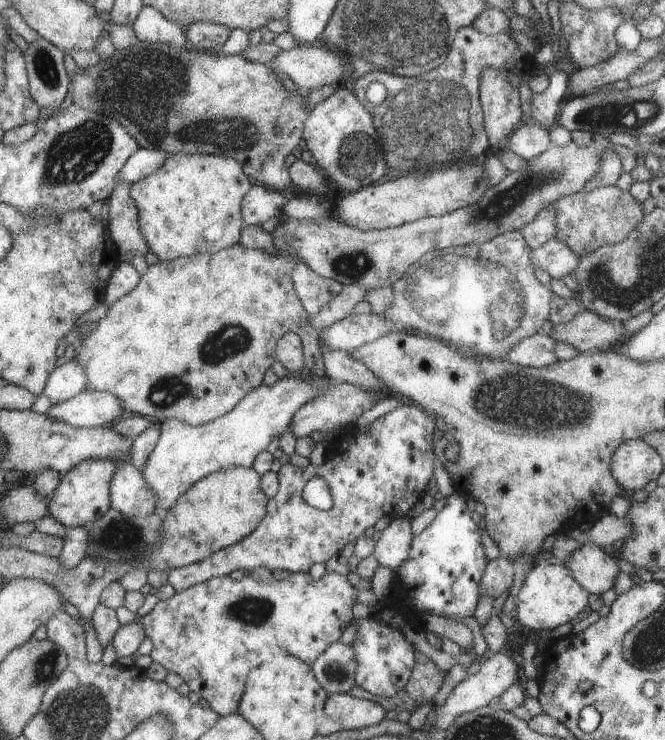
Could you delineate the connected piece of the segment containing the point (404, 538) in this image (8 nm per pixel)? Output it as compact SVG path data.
M394 519L374 542L372 555L382 567L395 570L404 561L413 535L409 531L409 520Z

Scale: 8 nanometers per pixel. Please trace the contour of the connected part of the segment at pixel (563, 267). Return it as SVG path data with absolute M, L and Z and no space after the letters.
M555 239L547 240L541 246L530 249L528 258L531 266L546 272L551 279L569 276L579 261L579 257L575 256L573 251Z

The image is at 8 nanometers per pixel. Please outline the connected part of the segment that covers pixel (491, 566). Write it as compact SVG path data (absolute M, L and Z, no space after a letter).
M500 556L487 562L485 572L479 579L479 596L499 596L507 592L513 582L513 564L507 558Z

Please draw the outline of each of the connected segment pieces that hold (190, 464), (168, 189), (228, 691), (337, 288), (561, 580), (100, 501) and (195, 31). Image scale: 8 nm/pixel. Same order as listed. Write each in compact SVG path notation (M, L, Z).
M309 361L303 370L307 371L307 378L302 378L298 373L301 370L296 370L279 377L271 386L256 386L229 413L214 421L196 427L175 419L162 421L157 444L144 464L139 466L146 483L156 494L156 512L165 512L185 489L209 473L227 467L249 469L254 458L265 451L271 439L279 438L287 430L296 411L307 401L321 397L326 387L339 384L325 374L316 375Z
M170 153L153 174L130 184L130 195L138 214L141 236L149 252L159 261L173 261L195 253L214 253L238 242L241 236L242 198L252 184L235 159L219 155Z
M327 571L319 580L313 580L309 576L309 573L289 573L289 575L282 580L276 581L274 579L269 579L268 581L261 582L256 582L247 574L236 581L231 580L230 577L225 575L176 591L170 598L158 601L147 614L138 620L138 622L141 622L145 630L145 635L147 638L150 638L152 642L152 649L149 654L152 662L160 664L166 672L175 672L175 674L181 676L188 686L188 690L193 692L193 694L197 694L199 699L203 698L209 708L222 717L237 712L239 701L245 690L243 685L245 684L245 676L247 676L247 673L249 673L251 669L257 668L257 666L261 665L263 662L268 661L271 656L279 656L281 654L294 656L310 664L326 649L327 645L330 645L333 641L337 641L339 636L341 636L342 630L349 624L349 620L351 620L351 606L353 606L353 600L355 600L353 586L349 584L349 580L347 580L345 576L339 576L336 572Z
M299 261L291 272L291 278L294 290L301 299L307 316L316 315L323 306L327 306L343 290L342 283L319 275Z
M537 563L531 566L521 589L516 596L512 616L516 626L525 630L551 630L564 623L575 621L575 616L587 606L587 592L574 578L565 566Z
M89 459L78 462L73 469L60 475L59 484L50 493L47 514L59 521L67 529L88 526L110 508L110 482L119 462L109 459Z
M203 21L190 22L181 30L187 46L195 52L216 49L230 38L230 29L225 25Z

